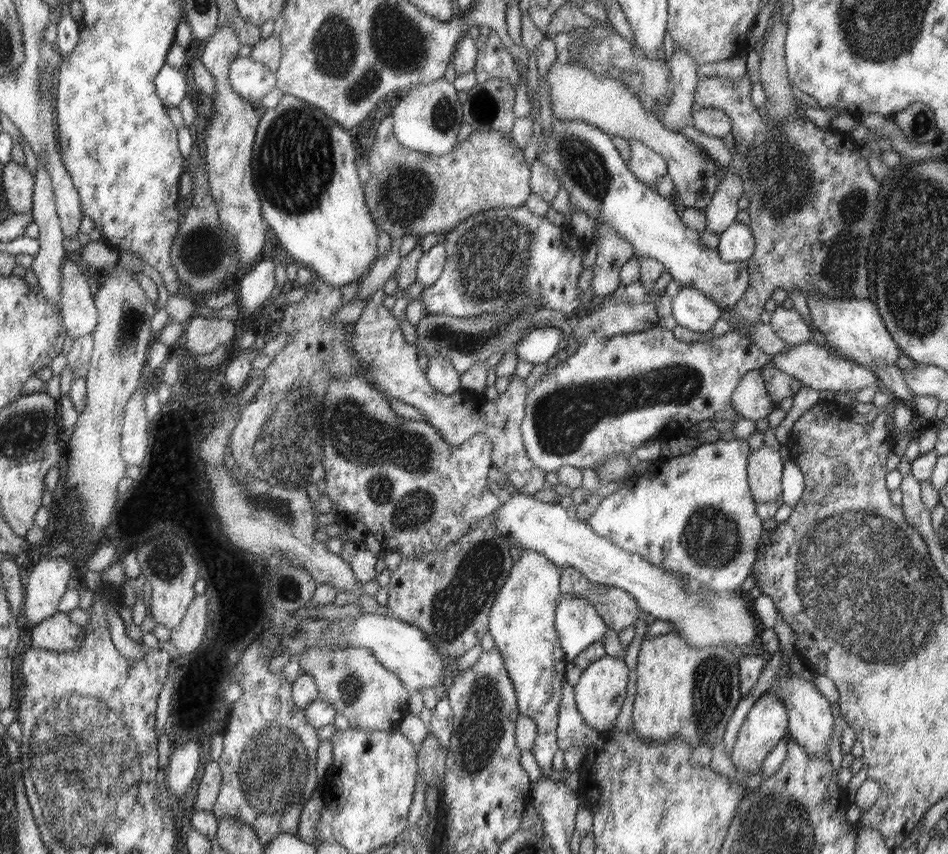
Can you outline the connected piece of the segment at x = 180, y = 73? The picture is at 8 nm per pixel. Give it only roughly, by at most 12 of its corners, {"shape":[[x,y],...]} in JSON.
{"shape":[[162,66],[156,92],[165,106],[186,97],[186,71]]}

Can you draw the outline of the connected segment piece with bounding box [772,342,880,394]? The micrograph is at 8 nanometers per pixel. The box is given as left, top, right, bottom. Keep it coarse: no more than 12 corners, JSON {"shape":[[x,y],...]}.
{"shape":[[814,342],[772,365],[813,391],[879,391],[875,372]]}

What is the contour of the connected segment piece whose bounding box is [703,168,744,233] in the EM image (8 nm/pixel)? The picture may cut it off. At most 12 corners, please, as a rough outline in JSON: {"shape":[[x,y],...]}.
{"shape":[[727,168],[703,210],[707,230],[722,233],[736,222],[740,176]]}

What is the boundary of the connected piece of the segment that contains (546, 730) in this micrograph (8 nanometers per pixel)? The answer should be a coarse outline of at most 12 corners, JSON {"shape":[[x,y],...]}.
{"shape":[[522,549],[493,602],[531,752],[552,768],[567,660],[561,567]]}

